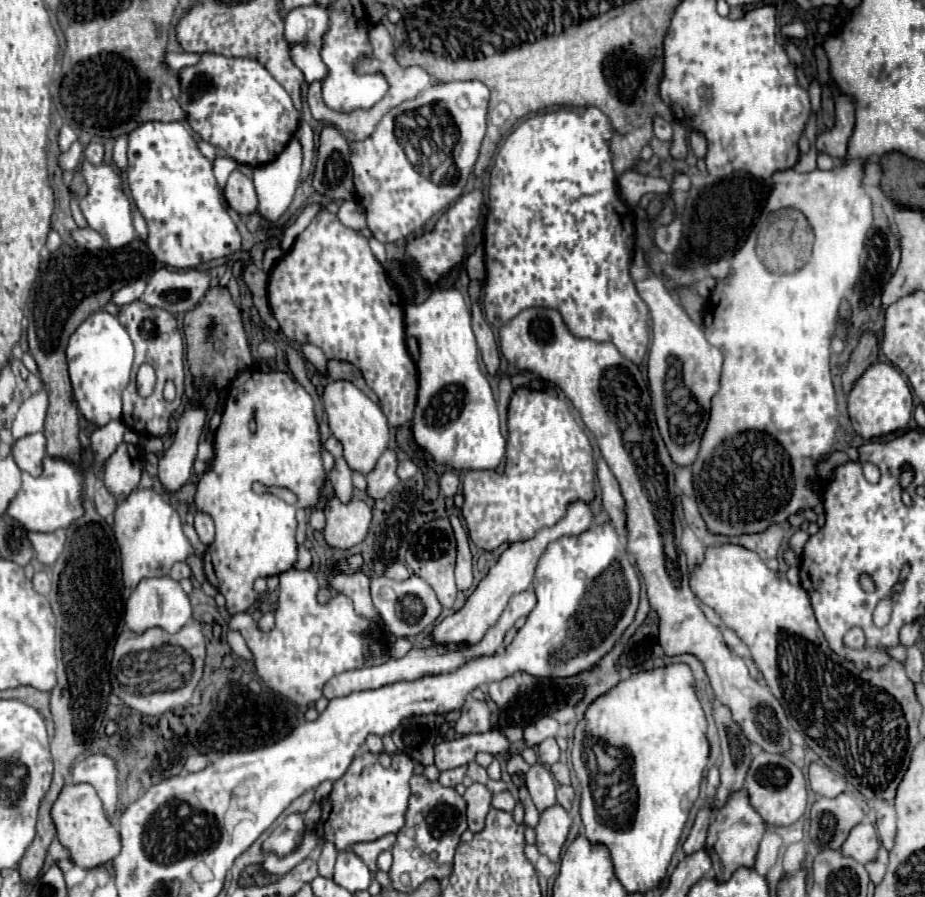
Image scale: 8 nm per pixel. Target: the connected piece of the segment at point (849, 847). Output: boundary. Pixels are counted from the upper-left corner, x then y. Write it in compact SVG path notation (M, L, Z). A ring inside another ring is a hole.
M859 823L849 833L849 839L841 845L841 855L857 859L859 863L869 863L875 859L879 849L879 835L871 823Z

